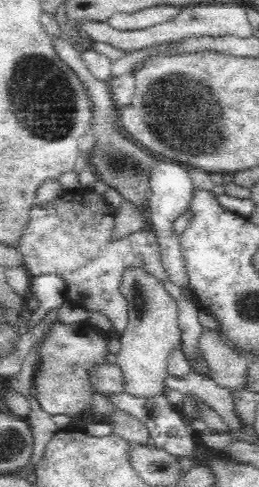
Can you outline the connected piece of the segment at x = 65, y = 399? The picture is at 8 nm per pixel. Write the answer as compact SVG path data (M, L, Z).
M54 321L54 327L50 327L48 337L38 347L38 365L32 379L32 385L38 389L36 401L42 407L42 411L46 411L52 417L64 413L72 419L90 411L94 385L90 383L88 369L106 363L106 355L110 353L108 343L110 341L106 339L106 335L90 327L88 323L78 323L72 327Z

